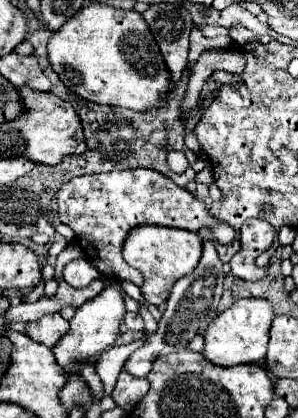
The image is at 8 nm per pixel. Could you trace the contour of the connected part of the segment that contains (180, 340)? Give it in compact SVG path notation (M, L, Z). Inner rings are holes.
M204 241L204 253L202 253L198 267L192 273L188 273L186 277L176 281L176 285L174 285L174 289L172 289L172 293L166 301L166 311L164 311L162 319L158 321L158 331L154 335L150 335L146 339L146 343L126 359L122 371L126 371L132 377L146 377L148 369L150 369L150 365L156 357L162 357L162 355L168 355L168 353L174 353L174 351L186 351L188 343L200 331L202 315L212 313L212 309L218 305L218 301L222 297L222 291L224 291L222 261L216 255L214 243Z

